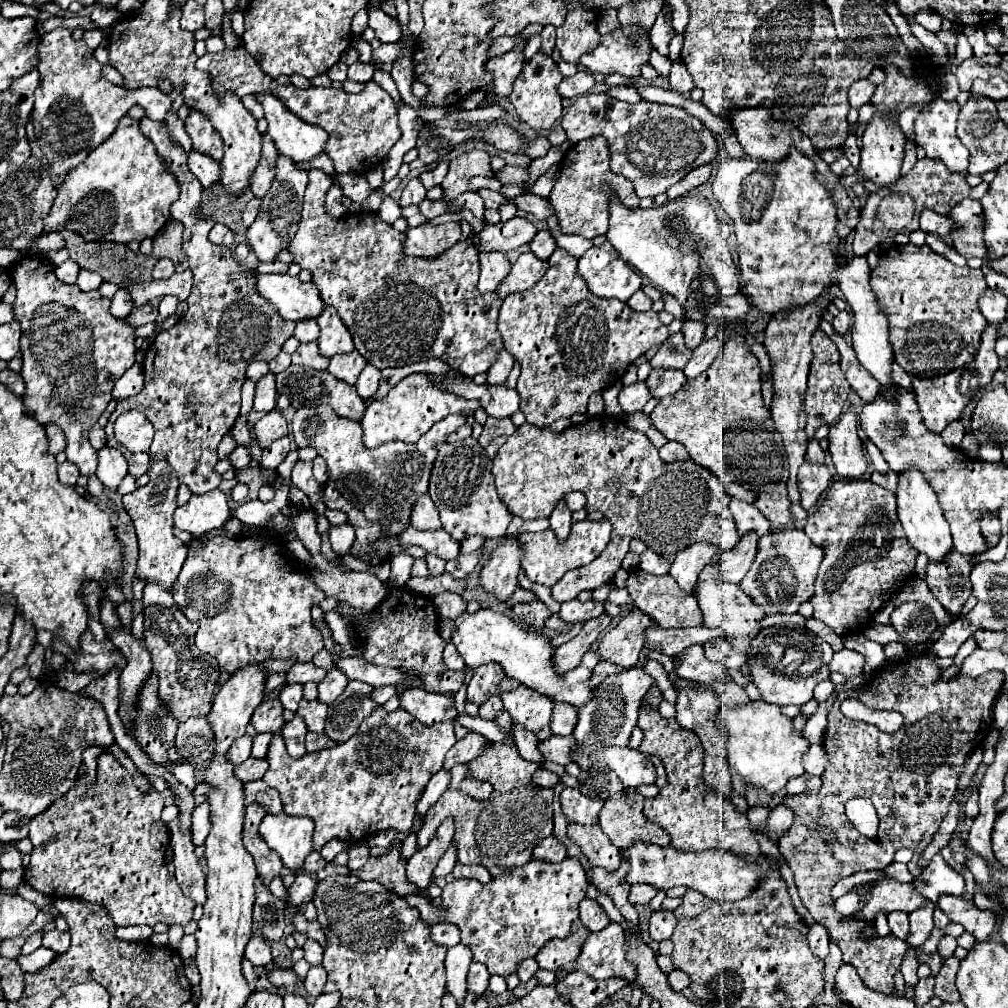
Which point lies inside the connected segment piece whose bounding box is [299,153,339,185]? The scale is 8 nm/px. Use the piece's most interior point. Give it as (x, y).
(322, 162)

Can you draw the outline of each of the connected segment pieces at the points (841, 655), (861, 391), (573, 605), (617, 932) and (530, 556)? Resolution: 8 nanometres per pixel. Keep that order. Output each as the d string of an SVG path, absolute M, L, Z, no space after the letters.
M851 649L837 651L829 663L829 669L833 673L841 673L845 677L863 675L863 667L865 667L865 657L857 651L851 651Z
M823 321L819 327L821 327L821 329L829 335L829 339L837 345L839 355L841 355L839 365L841 365L841 371L843 371L845 379L849 381L849 385L857 391L857 395L859 395L865 403L869 403L871 399L875 399L875 395L877 395L877 391L879 391L879 381L859 363L859 359L855 357L855 349L853 349L851 345L847 345L845 335L837 335L827 321Z
M573 599L573 601L563 601L559 615L561 615L565 621L569 621L569 623L581 621L581 601L577 601L577 599Z
M609 923L605 929L597 933L589 933L585 943L581 945L581 953L575 961L575 969L555 971L555 983L563 981L569 973L581 971L593 979L607 979L607 977L625 977L627 981L635 975L635 967L625 961L623 955L623 939L625 931L619 923Z
M603 517L599 521L583 519L579 523L573 523L571 535L563 543L557 543L555 533L551 529L545 529L539 533L523 533L521 539L523 539L523 547L525 547L525 559L523 559L525 577L533 583L553 587L567 571L591 563L607 547L609 533L611 533L611 523L607 517Z

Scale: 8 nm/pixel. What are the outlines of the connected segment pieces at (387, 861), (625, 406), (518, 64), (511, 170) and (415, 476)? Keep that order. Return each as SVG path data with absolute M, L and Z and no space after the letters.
M395 839L385 855L369 857L369 861L361 869L353 871L353 875L357 875L363 881L377 881L401 897L419 895L429 901L429 895L425 895L419 887L415 887L415 883L407 881L405 863L407 861L401 855L401 841Z
M637 381L635 385L623 387L619 393L619 405L627 415L643 411L643 407L649 399L651 399L651 393L647 391L647 385L641 381Z
M515 47L513 51L501 55L499 61L485 63L485 71L491 73L493 79L491 79L489 91L483 91L483 93L497 93L501 97L509 97L513 91L513 83L515 83L517 75L521 73L523 61L525 59L521 55L521 47Z
M505 165L503 169L493 171L493 177L499 179L503 185L519 185L519 183L525 183L527 181L527 169Z
M309 407L295 411L291 421L291 433L297 447L315 447L317 453L327 461L327 477L335 481L337 491L347 495L347 501L363 511L363 515L379 523L383 533L399 535L409 525L415 499L427 493L431 469L437 457L437 445L447 441L447 435L457 431L465 423L463 415L449 415L437 421L417 443L391 441L375 449L367 449L361 441L361 423L335 415L329 407L313 413Z

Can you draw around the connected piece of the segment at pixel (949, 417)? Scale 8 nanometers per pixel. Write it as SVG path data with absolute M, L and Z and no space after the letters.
M987 327L987 331L983 331L983 339L981 339L981 349L977 351L975 359L963 367L959 367L959 371L951 371L947 375L939 375L935 379L921 379L921 377L913 377L913 391L923 415L923 423L929 431L933 433L941 433L949 423L959 421L963 409L967 407L967 403L975 397L975 393L983 391L991 381L993 381L993 373L999 369L999 357L995 353L995 341L999 337L997 333L999 327Z

